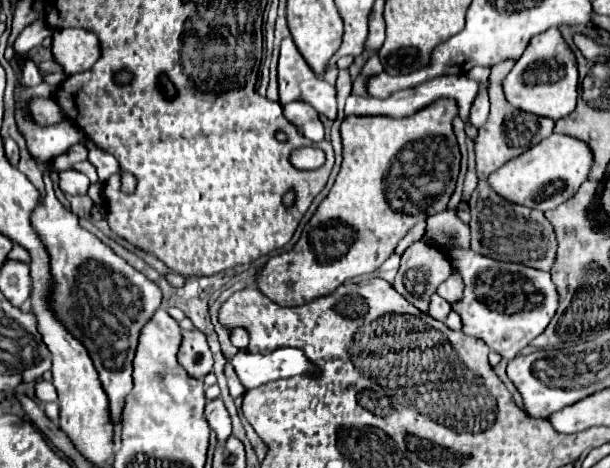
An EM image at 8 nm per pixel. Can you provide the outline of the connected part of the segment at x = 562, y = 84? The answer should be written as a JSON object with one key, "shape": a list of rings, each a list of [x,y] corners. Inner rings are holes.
{"shape":[[[548,28],[546,32],[534,36],[514,64],[510,74],[504,78],[506,100],[524,112],[544,116],[550,120],[560,120],[574,112],[576,108],[576,86],[578,86],[578,70],[576,56],[562,38],[558,28]]]}

